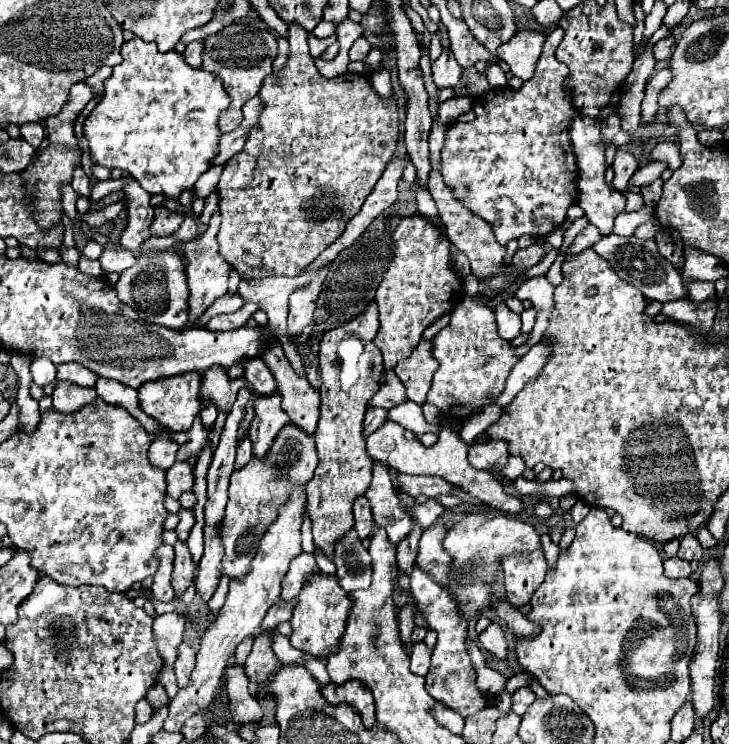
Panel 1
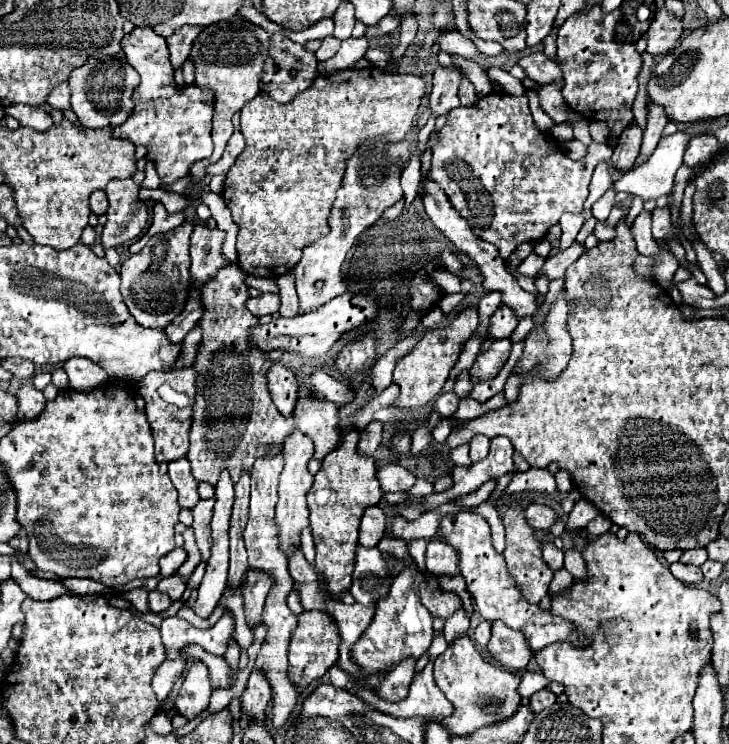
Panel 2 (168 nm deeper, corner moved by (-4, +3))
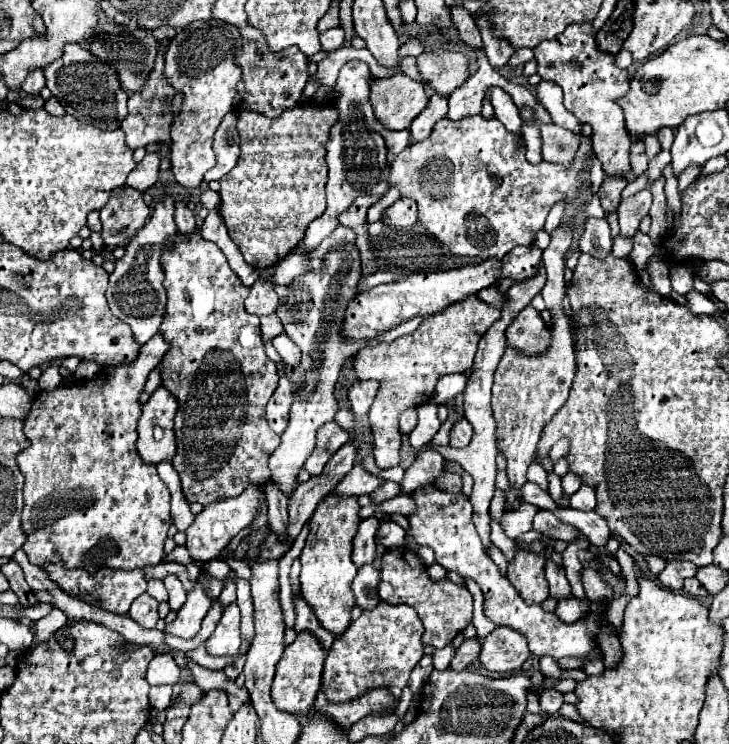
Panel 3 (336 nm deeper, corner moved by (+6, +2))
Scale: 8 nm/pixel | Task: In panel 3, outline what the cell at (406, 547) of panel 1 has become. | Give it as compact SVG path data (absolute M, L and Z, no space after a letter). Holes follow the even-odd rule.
M380 601L376 609L364 611L350 623L346 633L334 641L326 655L322 671L322 691L326 699L332 703L346 703L354 701L366 691L388 687L398 703L402 689L408 685L412 669L424 657L424 645L420 641L422 631L422 621L412 607L392 607Z

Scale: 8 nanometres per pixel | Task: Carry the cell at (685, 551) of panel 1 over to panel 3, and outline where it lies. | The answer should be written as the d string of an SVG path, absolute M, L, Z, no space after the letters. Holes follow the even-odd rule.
M678 561L678 563L668 563L666 569L658 575L658 581L670 589L670 591L680 591L682 585L684 585L684 579L688 577L694 577L696 575L696 569L694 563L690 561Z

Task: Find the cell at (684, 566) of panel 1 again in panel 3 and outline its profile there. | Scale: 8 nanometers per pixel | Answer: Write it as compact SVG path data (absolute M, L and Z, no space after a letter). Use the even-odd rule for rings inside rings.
M696 577L686 579L686 583L684 583L684 593L690 593L690 595L694 595L694 597L708 597L708 595L710 595L710 593L700 585L700 581L698 581Z

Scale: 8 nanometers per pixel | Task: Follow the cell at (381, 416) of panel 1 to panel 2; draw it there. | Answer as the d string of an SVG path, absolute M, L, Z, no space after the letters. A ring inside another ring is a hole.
M372 420L372 422L360 432L360 442L358 442L360 452L372 456L372 454L376 452L376 448L380 446L380 442L382 442L382 422Z

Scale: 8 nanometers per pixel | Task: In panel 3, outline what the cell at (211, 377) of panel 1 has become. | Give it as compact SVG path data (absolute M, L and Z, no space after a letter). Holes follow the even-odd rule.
M200 229L184 235L184 233L176 233L174 237L174 249L170 251L164 251L162 253L162 269L164 269L164 287L166 287L166 293L168 293L168 303L166 303L166 313L164 313L164 321L158 329L158 333L166 339L166 343L170 343L170 349L166 353L166 357L162 359L162 385L176 397L178 401L178 411L176 411L176 419L174 419L174 431L176 431L176 455L172 459L172 465L174 469L178 471L180 475L180 481L182 481L182 493L186 497L188 503L202 503L202 505L212 505L216 501L222 501L222 499L228 499L228 497L238 497L246 487L250 485L262 485L270 479L270 469L268 469L268 457L272 455L272 451L278 447L280 443L280 437L268 429L268 423L266 423L266 417L264 417L264 409L266 409L266 403L268 399L272 397L272 393L276 391L278 387L278 369L276 369L276 363L268 359L266 351L264 351L264 343L262 343L262 337L260 337L260 319L246 313L244 309L244 299L248 295L248 287L242 285L242 281L238 279L238 275L230 269L224 253L210 241L202 239L200 235Z

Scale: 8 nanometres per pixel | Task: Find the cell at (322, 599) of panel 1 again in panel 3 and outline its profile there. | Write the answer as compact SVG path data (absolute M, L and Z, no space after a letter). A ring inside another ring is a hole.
M302 633L296 637L292 645L284 649L284 655L278 663L278 673L272 683L272 701L280 711L286 711L290 715L308 715L316 695L320 691L320 679L322 679L322 667L324 667L326 651L316 641L314 635Z

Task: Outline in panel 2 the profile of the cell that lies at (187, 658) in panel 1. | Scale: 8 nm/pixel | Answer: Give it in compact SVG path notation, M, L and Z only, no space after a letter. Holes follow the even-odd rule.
M192 662L192 666L186 672L182 690L176 700L176 710L192 720L198 712L202 712L208 706L212 694L210 678L208 678L208 668L204 662Z

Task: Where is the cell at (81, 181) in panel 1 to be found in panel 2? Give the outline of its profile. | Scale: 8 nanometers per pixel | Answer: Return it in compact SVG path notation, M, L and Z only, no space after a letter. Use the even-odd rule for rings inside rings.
M94 190L94 192L90 194L90 206L92 206L92 212L94 212L94 214L104 214L104 212L106 212L108 200L106 200L104 190Z

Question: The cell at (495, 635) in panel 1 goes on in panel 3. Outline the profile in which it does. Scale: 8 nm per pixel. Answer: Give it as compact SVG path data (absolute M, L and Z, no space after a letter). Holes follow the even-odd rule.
M498 627L482 641L480 663L494 673L512 673L528 659L526 637L510 627Z

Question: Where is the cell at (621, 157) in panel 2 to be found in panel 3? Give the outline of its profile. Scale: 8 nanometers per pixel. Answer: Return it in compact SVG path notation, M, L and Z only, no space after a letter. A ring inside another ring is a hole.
M604 179L600 191L598 191L598 197L600 197L600 203L602 203L602 209L604 213L616 213L618 209L618 203L620 203L620 195L624 191L624 187L628 185L626 179Z

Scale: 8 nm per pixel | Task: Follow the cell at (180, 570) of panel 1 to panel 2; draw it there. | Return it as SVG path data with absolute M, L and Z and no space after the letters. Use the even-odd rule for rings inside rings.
M174 574L170 578L164 578L158 582L158 592L164 592L168 594L172 600L180 600L184 590L186 590L186 580L180 576L180 574Z

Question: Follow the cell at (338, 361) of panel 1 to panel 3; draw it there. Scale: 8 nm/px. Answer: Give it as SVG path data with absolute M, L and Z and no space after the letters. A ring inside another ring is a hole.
M328 495L316 507L316 513L310 519L310 535L300 555L302 597L308 603L308 607L314 611L314 615L318 617L320 625L326 631L334 633L336 637L340 637L348 629L352 621L350 611L356 605L350 585L356 577L358 567L354 567L350 553L352 553L352 539L360 523L358 511L360 511L360 505L356 499L334 499L334 495Z

